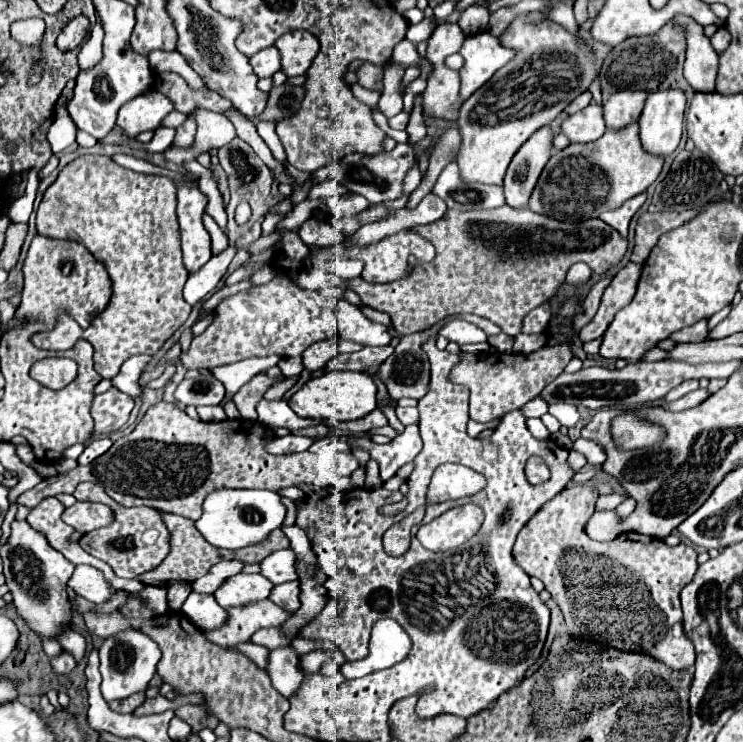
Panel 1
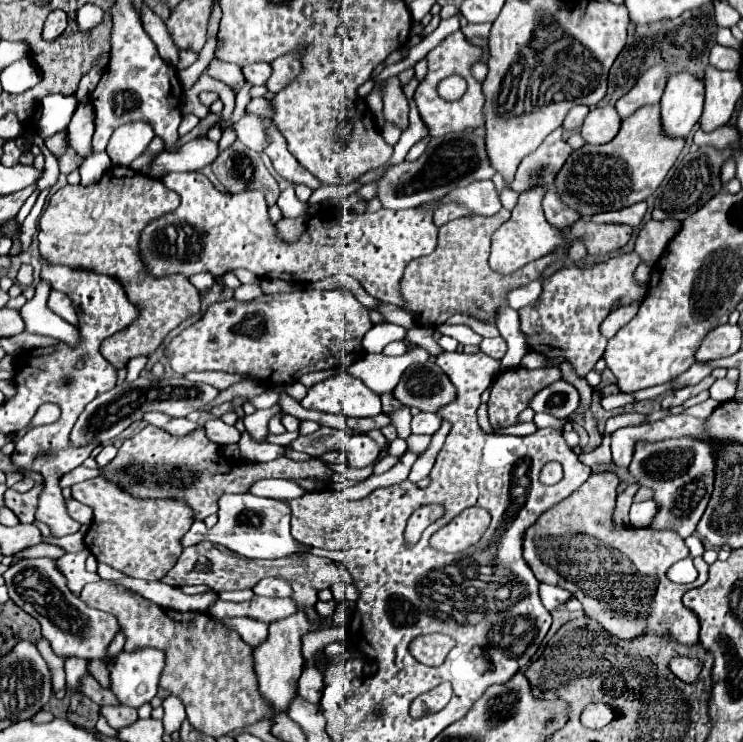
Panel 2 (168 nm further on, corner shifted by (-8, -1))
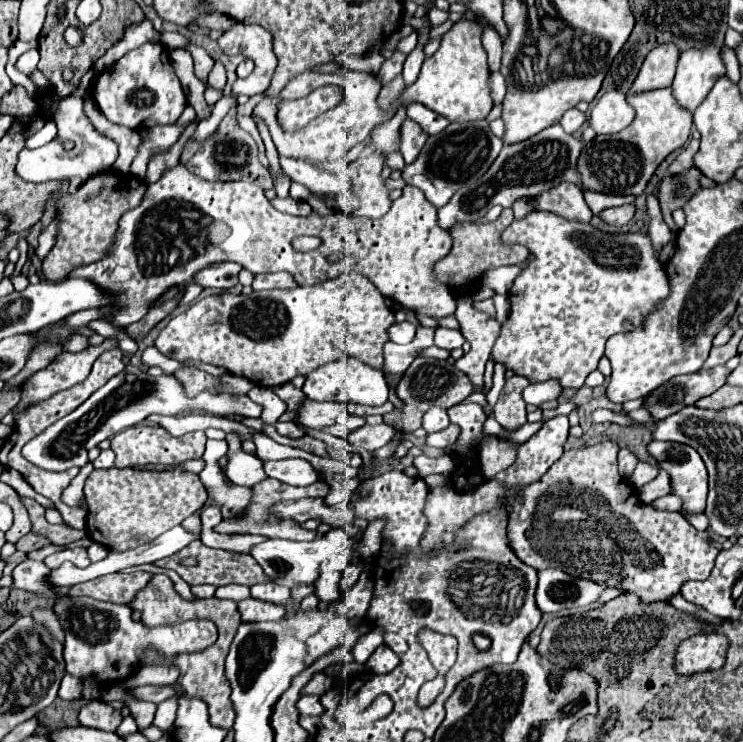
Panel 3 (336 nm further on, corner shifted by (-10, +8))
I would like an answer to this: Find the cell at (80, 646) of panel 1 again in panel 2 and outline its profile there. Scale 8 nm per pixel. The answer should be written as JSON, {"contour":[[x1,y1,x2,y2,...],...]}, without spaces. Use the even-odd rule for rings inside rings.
{"contour":[[91,660,87,662,87,669,93,677,100,683,101,687,108,689,110,687,110,673,107,666,100,660]]}

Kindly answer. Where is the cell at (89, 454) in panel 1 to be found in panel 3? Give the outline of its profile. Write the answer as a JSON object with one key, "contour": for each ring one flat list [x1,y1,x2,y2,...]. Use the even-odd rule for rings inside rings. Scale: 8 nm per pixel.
{"contour":[[102,450,100,456,92,462,94,470,106,470,106,468,112,468,114,466,114,452,112,450]]}

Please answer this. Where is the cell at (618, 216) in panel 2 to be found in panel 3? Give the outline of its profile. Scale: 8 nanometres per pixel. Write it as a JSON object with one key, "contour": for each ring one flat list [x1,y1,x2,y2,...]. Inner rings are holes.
{"contour":[[582,192,584,200,588,204,588,208,594,214,600,214,602,210,610,208,610,206,622,206,622,204,632,204,634,196,616,196,616,194,604,194,604,192]]}

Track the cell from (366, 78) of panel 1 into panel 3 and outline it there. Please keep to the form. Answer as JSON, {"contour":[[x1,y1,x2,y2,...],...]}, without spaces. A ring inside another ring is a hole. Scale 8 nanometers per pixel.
{"contour":[[406,120,404,122,404,128,402,128,402,138,400,140,402,140,402,148,400,150,402,150,404,162,406,164,412,164,418,158,422,146,426,144,428,134,426,132,420,132,420,126,416,122]]}

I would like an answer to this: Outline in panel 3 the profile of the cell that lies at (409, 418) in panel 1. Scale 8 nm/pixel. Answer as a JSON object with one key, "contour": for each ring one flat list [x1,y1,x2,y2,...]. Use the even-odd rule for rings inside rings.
{"contour":[[440,408,428,410,428,412,424,414,424,420,422,420,422,426,424,426,424,430,426,430,428,434,440,432,440,430,444,430,448,424,450,424,448,414,446,414,446,410,440,410]]}

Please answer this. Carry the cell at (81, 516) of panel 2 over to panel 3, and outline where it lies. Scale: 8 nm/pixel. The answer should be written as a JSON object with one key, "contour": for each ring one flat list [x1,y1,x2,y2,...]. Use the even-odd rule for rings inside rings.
{"contour":[[86,464,86,466,78,472,78,476,72,480,72,484,64,490,64,502,68,502,70,506,80,506,80,502,84,500,82,488,84,488,84,482,86,482,86,478,90,476,90,472,92,472,92,464]]}

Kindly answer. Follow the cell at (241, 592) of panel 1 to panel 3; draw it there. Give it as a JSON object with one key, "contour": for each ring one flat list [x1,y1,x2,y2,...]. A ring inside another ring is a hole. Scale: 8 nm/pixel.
{"contour":[[252,598,238,602,238,612,242,622,268,622,268,620,282,620,286,616,284,606,264,604,262,600]]}

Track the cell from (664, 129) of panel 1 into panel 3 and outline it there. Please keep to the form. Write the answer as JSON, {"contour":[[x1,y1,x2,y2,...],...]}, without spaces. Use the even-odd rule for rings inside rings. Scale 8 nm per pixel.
{"contour":[[704,46,696,50,690,48,680,54,672,90,682,108,694,112,716,80,726,74,720,52,720,46]]}

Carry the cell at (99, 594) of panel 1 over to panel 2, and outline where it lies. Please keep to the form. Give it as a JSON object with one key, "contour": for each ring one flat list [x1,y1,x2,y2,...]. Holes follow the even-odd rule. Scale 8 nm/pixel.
{"contour":[[86,548,80,553,66,553,64,557,58,559,58,567,62,569,62,573,66,573,68,589,76,595,80,595,80,591,86,583,102,579,98,573,86,571,86,559,90,554,90,551]]}

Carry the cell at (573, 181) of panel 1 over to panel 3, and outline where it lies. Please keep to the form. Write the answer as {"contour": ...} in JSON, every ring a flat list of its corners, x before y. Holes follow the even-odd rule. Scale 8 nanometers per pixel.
{"contour":[[658,88,628,96,630,106,636,110,634,122,612,136,596,136,584,144,578,172,584,182,584,190,596,190,606,194,642,194,658,164,674,150,682,148,690,138,692,112,680,108,672,88]]}

